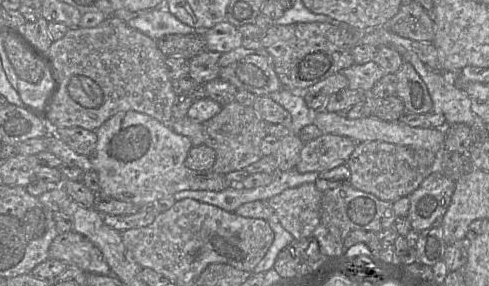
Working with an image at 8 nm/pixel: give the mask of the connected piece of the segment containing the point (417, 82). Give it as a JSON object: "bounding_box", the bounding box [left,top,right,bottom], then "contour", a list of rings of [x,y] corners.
{"bounding_box":[396,61,432,113],"contour":[[[404,61],[396,75],[396,96],[402,99],[406,113],[432,112],[432,100],[425,83],[413,66]]]}

